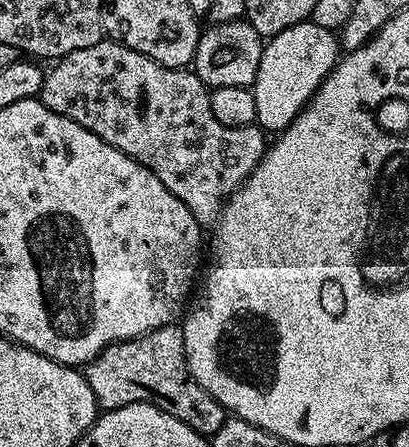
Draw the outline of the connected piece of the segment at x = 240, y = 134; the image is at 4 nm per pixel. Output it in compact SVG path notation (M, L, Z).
M111 40L90 44L90 48L78 48L53 66L56 67L44 75L44 86L38 95L40 103L82 124L82 128L94 132L94 136L106 140L106 144L118 148L154 172L154 176L158 176L158 180L162 180L162 184L166 184L166 188L186 204L201 227L211 227L219 219L225 202L251 176L264 157L265 131L256 124L218 124L214 112L210 112L209 87L191 69L163 66L150 60L150 56L142 56L142 52L134 52L134 48Z

